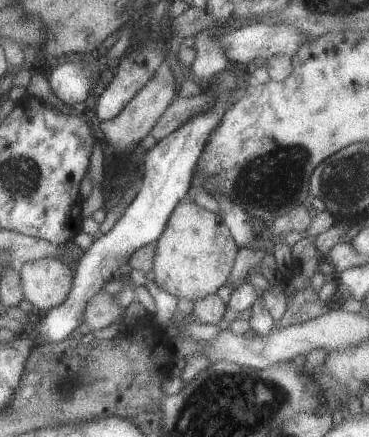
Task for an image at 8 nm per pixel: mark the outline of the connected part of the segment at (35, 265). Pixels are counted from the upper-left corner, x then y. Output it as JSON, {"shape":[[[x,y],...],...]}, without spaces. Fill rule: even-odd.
{"shape":[[[59,258],[26,261],[18,269],[23,297],[31,303],[34,314],[42,314],[65,301],[72,286],[72,264]]]}

